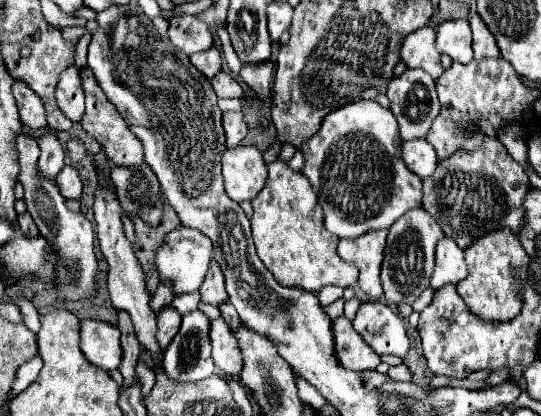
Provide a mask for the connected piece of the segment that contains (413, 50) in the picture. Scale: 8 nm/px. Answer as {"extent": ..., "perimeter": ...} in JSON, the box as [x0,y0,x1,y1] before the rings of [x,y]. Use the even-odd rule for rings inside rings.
{"extent":[401,25,443,79],"perimeter":[[[425,25],[419,31],[407,35],[401,47],[401,59],[407,63],[409,69],[419,67],[433,75],[433,79],[439,79],[439,75],[443,73],[443,65],[441,55],[435,49],[435,27]]]}

